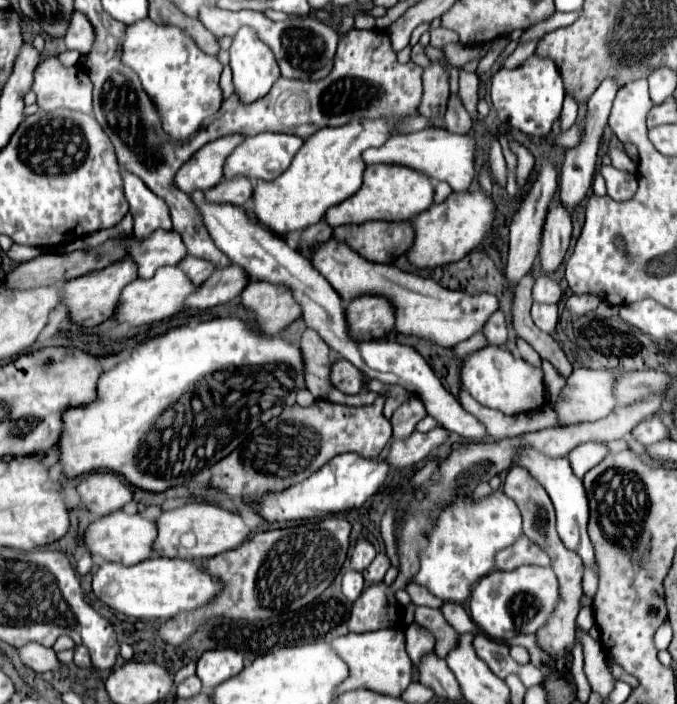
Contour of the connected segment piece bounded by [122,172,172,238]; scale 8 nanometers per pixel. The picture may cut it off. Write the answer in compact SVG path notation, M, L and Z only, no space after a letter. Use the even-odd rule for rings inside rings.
M122 172L122 180L124 180L124 196L128 200L130 214L134 218L134 236L146 238L158 228L172 230L166 202L154 196L154 192L148 190L138 176Z

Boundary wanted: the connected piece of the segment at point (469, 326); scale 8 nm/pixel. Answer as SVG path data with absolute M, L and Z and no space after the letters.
M330 238L312 248L308 256L314 270L318 270L342 296L342 300L352 300L360 294L382 294L396 306L396 330L406 336L418 336L430 340L442 348L452 348L458 342L468 340L484 328L488 318L500 310L500 302L494 294L466 294L462 290L448 290L430 278L422 278L410 272L402 272L390 264L370 262L358 252L354 252L346 242Z

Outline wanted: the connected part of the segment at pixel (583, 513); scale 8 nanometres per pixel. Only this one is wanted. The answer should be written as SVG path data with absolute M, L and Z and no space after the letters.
M520 448L516 450L516 456L514 456L514 462L520 466L520 468L526 468L530 472L532 478L536 478L544 490L548 492L554 508L556 508L556 528L558 528L558 534L560 534L560 540L564 542L564 546L568 550L574 550L586 568L590 568L596 576L598 576L598 564L596 564L596 558L594 558L594 548L590 544L590 538L586 534L586 524L588 524L588 498L586 498L586 492L584 492L584 486L582 486L582 480L574 476L572 468L568 466L568 460L566 458L552 458L552 456L546 456L542 452L538 452L536 448Z

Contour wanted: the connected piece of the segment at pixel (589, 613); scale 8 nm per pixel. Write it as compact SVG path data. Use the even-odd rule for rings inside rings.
M581 607L580 612L576 618L576 626L585 632L595 625L595 618L591 607Z

